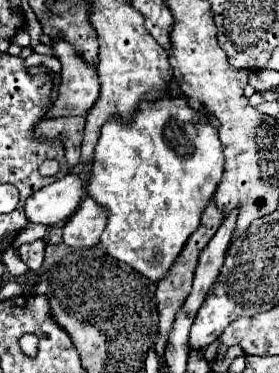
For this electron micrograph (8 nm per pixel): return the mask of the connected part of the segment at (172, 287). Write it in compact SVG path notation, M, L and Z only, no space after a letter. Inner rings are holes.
M210 200L208 206L206 206L204 212L202 212L200 226L190 234L188 242L186 242L184 248L182 248L182 254L176 258L176 262L172 264L172 268L168 270L168 274L158 282L158 290L156 290L158 314L160 314L160 324L158 324L158 326L160 326L160 334L162 334L162 336L168 336L168 334L170 334L170 326L172 326L172 322L174 322L174 314L176 314L176 310L184 304L184 300L186 300L188 294L190 294L190 286L192 286L192 280L194 280L194 270L196 270L198 256L200 256L200 252L204 250L204 246L212 240L212 236L216 234L216 230L220 228L222 220L224 220L222 210L214 204L214 200Z

